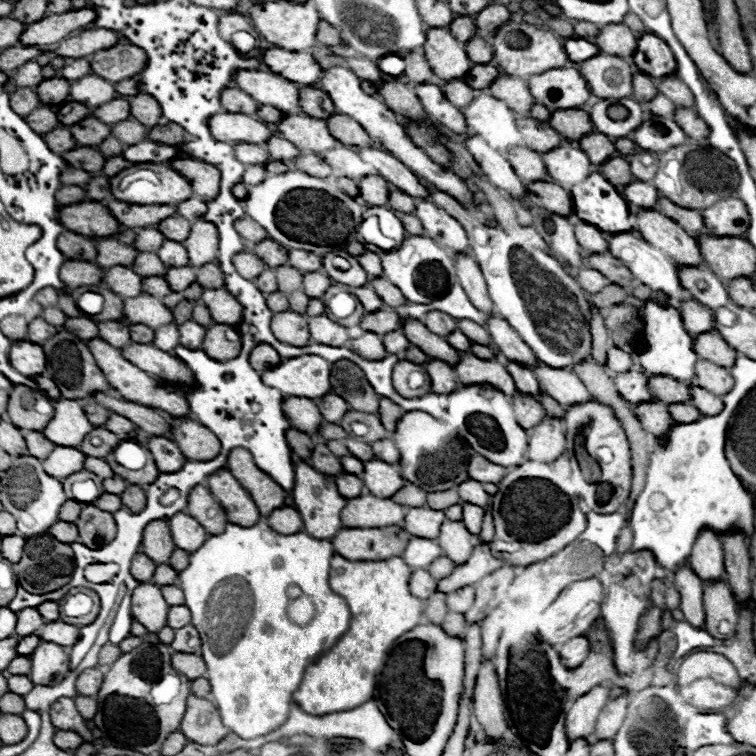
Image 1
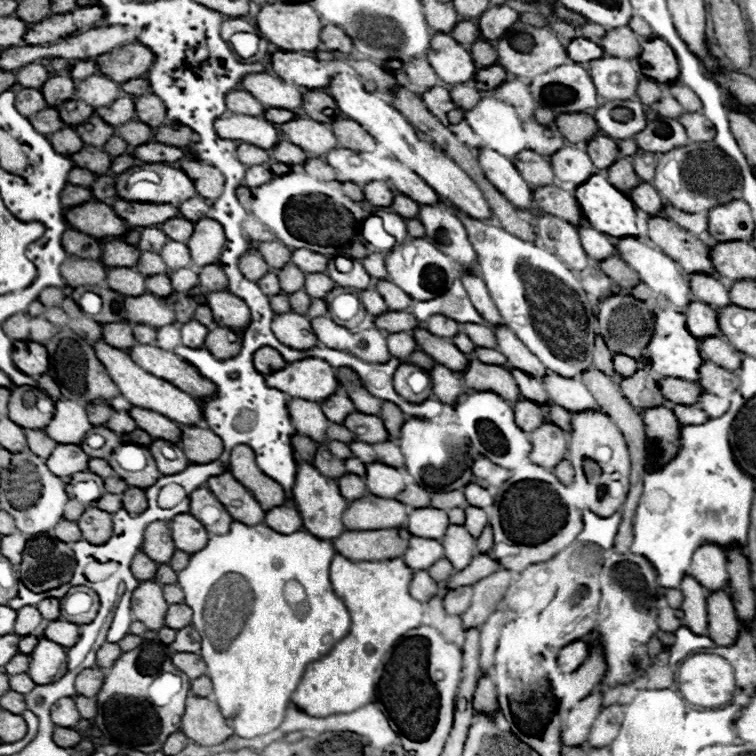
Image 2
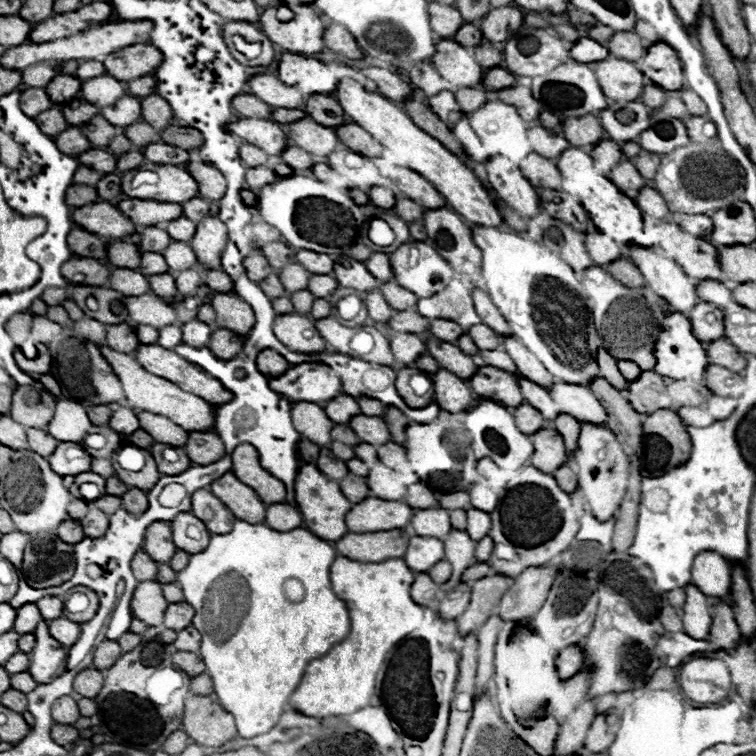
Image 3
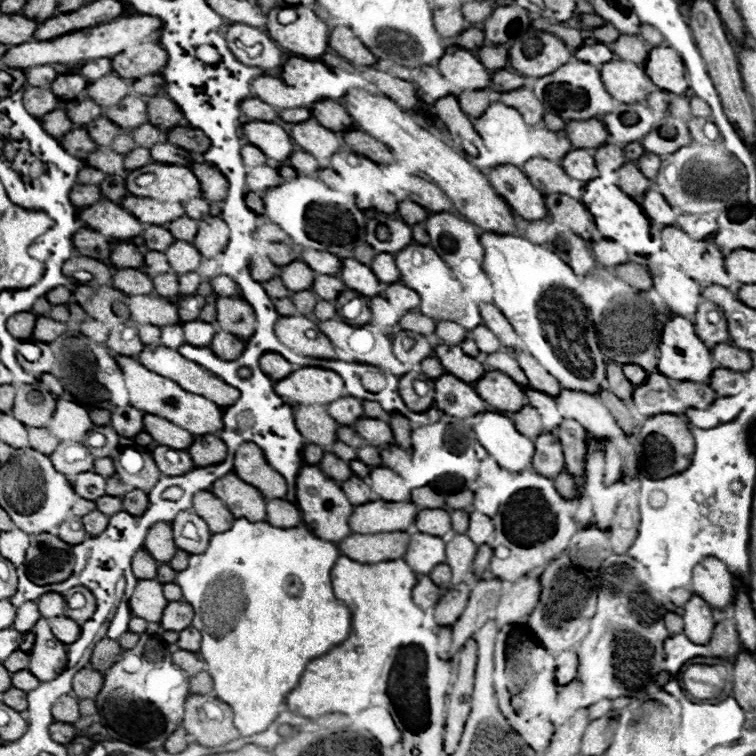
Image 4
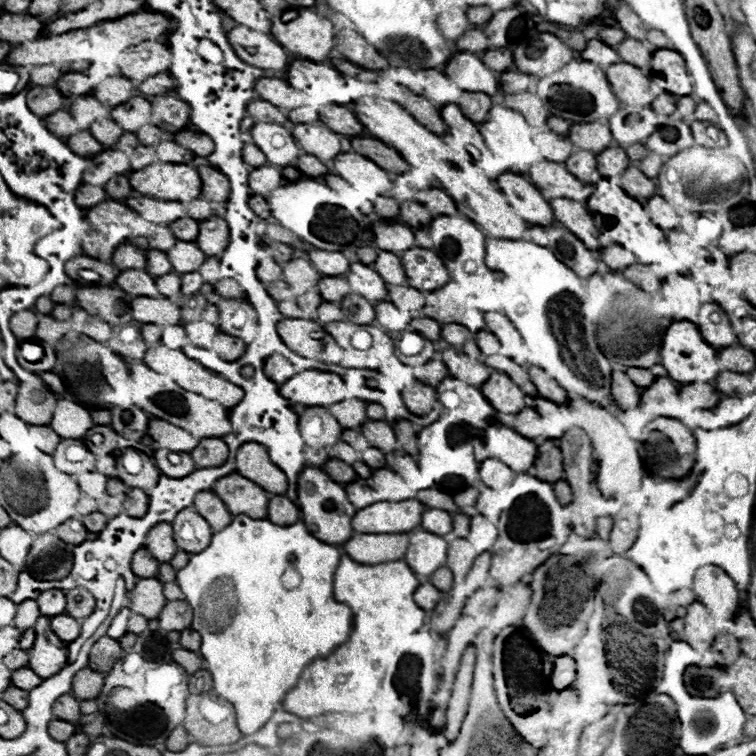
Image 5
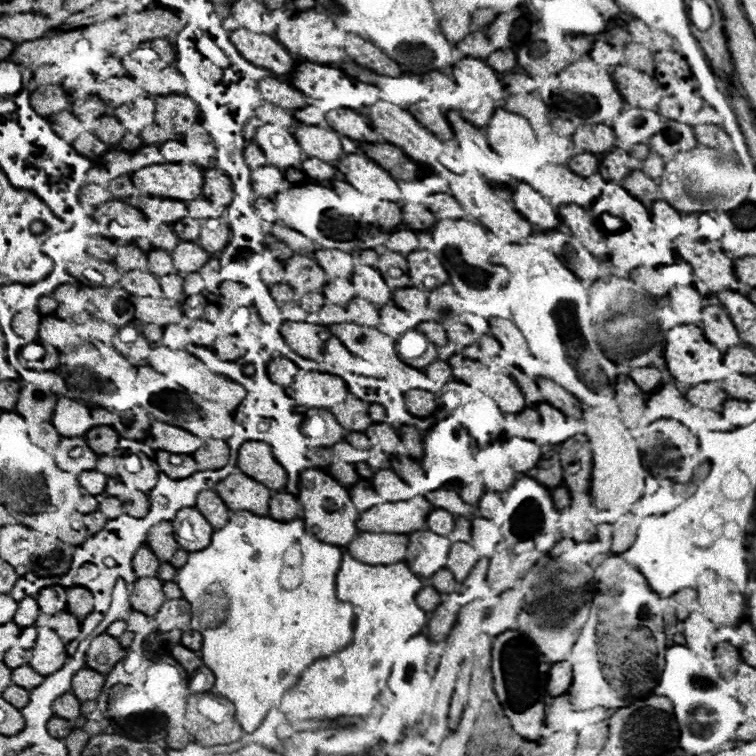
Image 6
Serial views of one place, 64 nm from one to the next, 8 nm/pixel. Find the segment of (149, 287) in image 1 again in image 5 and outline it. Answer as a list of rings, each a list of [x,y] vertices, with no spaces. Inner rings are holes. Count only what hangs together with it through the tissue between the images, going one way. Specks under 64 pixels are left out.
[[[170,272],[162,278],[156,278],[156,288],[162,296],[174,296],[180,292],[180,276],[176,272]],[[162,280],[166,280],[166,284],[162,284]]]

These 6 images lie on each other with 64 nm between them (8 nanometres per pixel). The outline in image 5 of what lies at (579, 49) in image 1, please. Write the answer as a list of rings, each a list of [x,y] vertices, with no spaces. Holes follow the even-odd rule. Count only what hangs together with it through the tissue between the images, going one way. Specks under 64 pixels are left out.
[[[590,40],[588,46],[580,52],[580,58],[590,60],[590,62],[596,62],[602,68],[608,68],[610,64],[614,64],[614,62],[620,60],[618,54],[616,54],[616,50],[610,48],[608,44],[600,42],[600,40]]]

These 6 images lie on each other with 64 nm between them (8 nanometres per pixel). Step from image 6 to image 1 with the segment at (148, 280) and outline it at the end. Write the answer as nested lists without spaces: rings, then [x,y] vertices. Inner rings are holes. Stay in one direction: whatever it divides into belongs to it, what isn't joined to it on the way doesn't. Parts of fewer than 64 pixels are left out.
[[[112,266],[104,270],[104,282],[112,292],[120,296],[132,296],[142,292],[142,278],[128,266]]]

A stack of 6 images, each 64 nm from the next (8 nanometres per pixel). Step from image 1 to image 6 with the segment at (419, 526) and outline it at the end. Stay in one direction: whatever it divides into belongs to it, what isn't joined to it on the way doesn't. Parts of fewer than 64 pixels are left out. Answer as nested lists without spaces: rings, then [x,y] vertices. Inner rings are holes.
[[[434,508],[428,512],[426,516],[426,522],[424,526],[436,534],[444,534],[448,536],[450,530],[448,530],[448,512],[446,510],[440,510],[440,508]]]

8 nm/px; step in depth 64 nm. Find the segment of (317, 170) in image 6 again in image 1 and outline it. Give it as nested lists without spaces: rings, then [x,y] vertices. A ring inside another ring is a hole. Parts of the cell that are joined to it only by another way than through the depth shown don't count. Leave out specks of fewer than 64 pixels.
[[[270,136],[268,142],[266,142],[266,148],[270,152],[270,158],[280,160],[280,162],[294,160],[296,156],[300,156],[300,150],[296,146],[292,146],[292,142],[288,142],[280,136]]]

